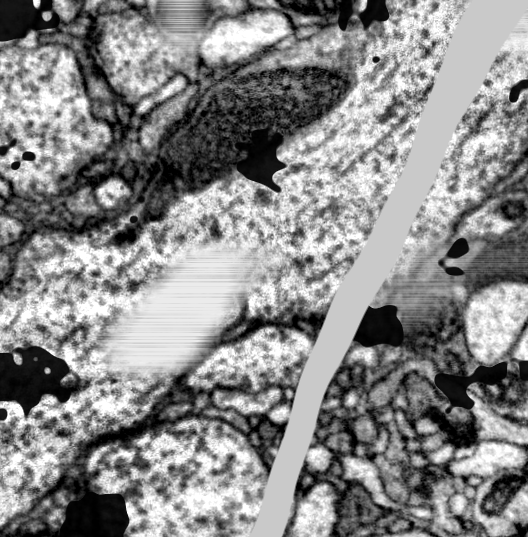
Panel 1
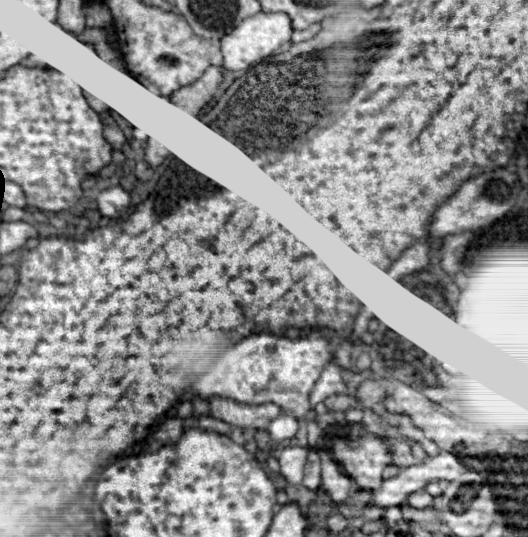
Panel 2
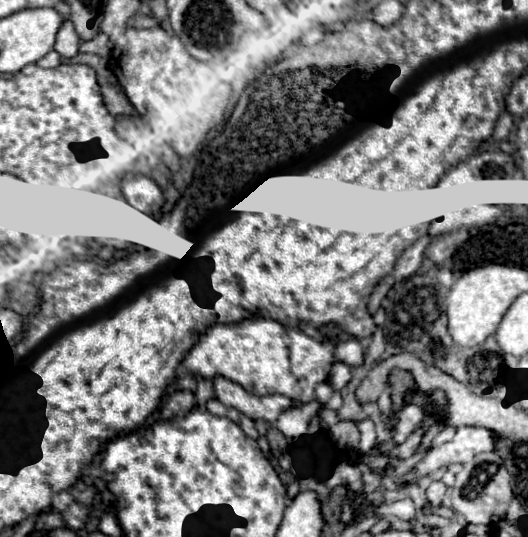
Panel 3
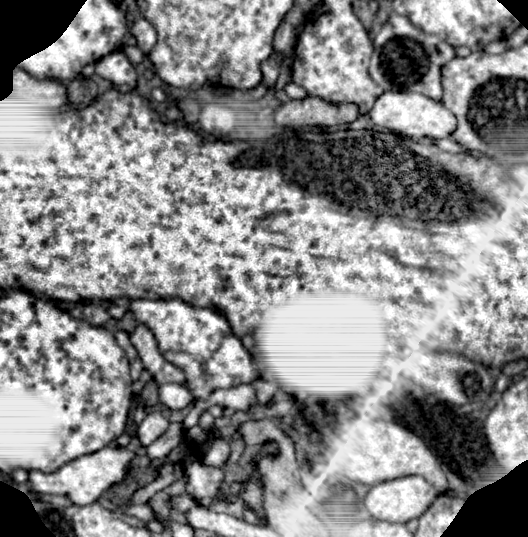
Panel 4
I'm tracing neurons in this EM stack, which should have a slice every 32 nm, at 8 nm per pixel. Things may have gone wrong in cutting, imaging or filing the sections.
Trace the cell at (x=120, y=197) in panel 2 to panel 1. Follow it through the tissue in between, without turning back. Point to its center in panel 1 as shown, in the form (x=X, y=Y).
(x=113, y=192)

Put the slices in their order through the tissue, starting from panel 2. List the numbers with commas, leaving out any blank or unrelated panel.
2, 4, 3, 1

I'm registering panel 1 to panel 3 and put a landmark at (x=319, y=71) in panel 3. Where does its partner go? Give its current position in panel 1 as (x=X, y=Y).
(x=291, y=71)

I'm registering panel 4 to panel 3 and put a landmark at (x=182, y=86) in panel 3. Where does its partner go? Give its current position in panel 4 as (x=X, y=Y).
(x=342, y=78)

